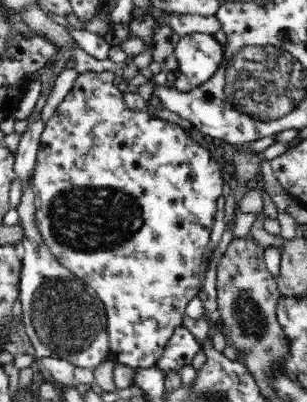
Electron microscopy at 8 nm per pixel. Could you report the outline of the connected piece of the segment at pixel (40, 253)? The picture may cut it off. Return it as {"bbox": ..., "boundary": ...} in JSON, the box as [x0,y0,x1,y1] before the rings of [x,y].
{"bbox":[17,179,110,367],"boundary":[[[32,179],[25,183],[22,188],[23,196],[19,207],[17,207],[20,224],[23,225],[25,236],[21,242],[21,279],[20,279],[20,301],[23,305],[23,335],[30,346],[31,351],[36,356],[53,357],[65,359],[77,367],[97,367],[100,363],[110,359],[109,336],[106,330],[108,319],[106,310],[101,299],[94,289],[77,277],[72,271],[57,261],[51,253],[49,246],[45,245],[43,237],[39,234],[35,224],[36,206],[34,201],[37,199],[32,189]]]}

